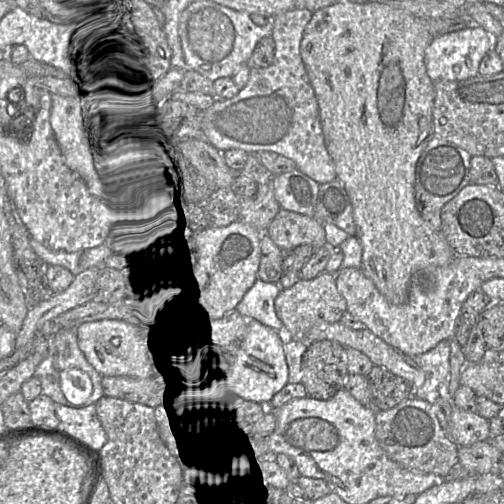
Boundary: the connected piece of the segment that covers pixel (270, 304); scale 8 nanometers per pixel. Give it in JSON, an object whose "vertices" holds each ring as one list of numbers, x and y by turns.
{"vertices":[[257,279,238,302,235,310,247,320,258,321,278,333,283,333,283,325,274,309,274,301,280,290,278,284]]}

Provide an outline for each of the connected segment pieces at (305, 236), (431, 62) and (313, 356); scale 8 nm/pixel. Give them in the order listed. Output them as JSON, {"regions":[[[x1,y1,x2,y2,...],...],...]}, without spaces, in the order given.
{"regions":[[[282,209,279,210,264,233,270,237,273,243,281,251,290,251,301,245,311,245,316,249,320,249,326,245,323,224,314,219,312,216,305,216]],[[479,25,437,36,425,50,426,73,433,84,439,81,460,81,475,77,479,74,481,60,492,48,493,37]],[[334,341,308,344,301,358,302,378,307,396,327,400,343,389,349,375,345,348]]]}

